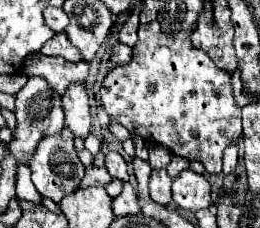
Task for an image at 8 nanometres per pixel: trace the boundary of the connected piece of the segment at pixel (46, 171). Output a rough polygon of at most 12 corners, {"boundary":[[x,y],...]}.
{"boundary":[[68,128],[30,160],[36,190],[56,204],[78,190],[84,166]]}

